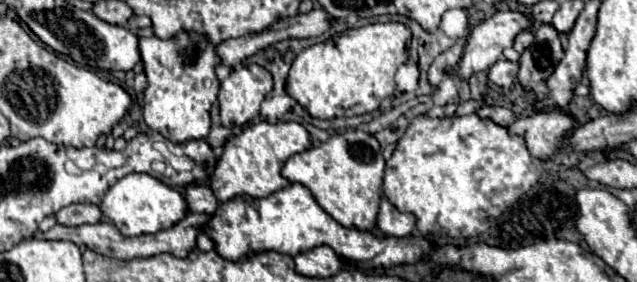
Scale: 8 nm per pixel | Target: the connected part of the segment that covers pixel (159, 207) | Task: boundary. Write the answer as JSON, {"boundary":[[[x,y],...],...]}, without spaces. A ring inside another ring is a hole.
{"boundary":[[[128,174],[118,180],[104,196],[100,204],[104,216],[124,234],[124,236],[140,236],[140,234],[156,234],[160,230],[168,230],[186,218],[188,202],[174,188],[164,182],[152,178],[150,174]]]}

